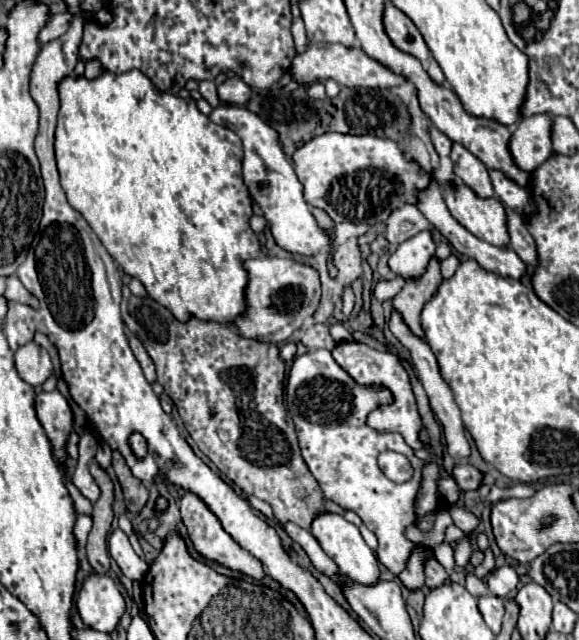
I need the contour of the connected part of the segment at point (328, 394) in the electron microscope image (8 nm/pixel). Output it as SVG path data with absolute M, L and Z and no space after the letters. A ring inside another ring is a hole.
M317 349L295 357L285 397L287 411L297 427L303 459L319 481L323 495L361 517L363 525L379 539L377 559L393 575L399 575L415 547L415 543L405 537L405 527L413 525L417 519L415 497L427 461L415 457L401 433L381 433L367 425L367 415L371 411L393 403L393 393L387 387L365 387L355 383L349 373L337 365L331 351ZM383 451L405 455L415 469L413 479L407 483L393 483L387 479L377 465L377 457Z

